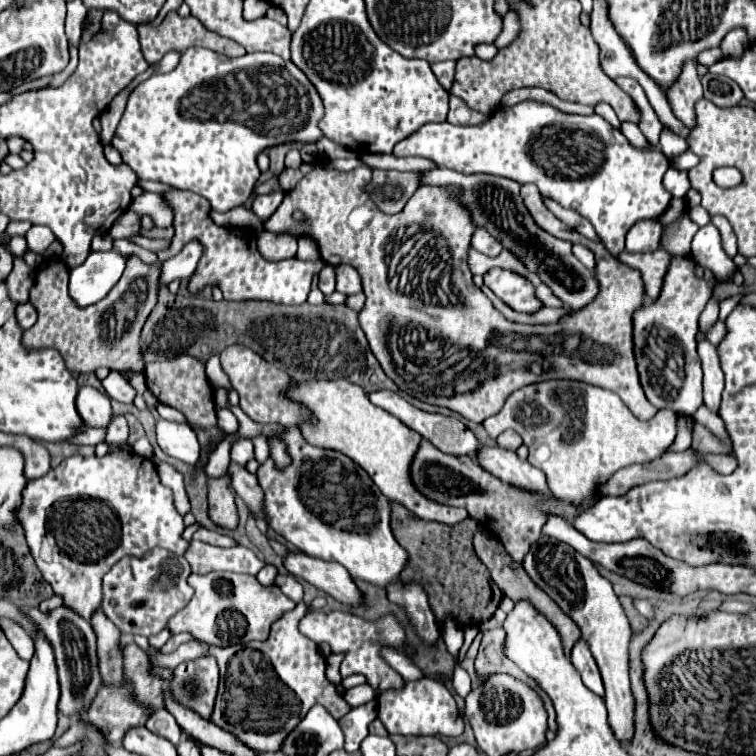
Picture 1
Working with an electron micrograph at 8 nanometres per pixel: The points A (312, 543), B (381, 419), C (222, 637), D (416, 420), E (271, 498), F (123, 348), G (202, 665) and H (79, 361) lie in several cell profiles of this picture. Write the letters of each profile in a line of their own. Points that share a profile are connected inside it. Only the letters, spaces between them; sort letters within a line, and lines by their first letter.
A E
B
C
D
F H
G

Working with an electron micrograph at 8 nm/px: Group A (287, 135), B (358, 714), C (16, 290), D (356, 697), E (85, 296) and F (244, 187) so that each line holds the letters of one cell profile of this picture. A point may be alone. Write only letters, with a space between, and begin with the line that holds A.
A F
B
C
D
E

